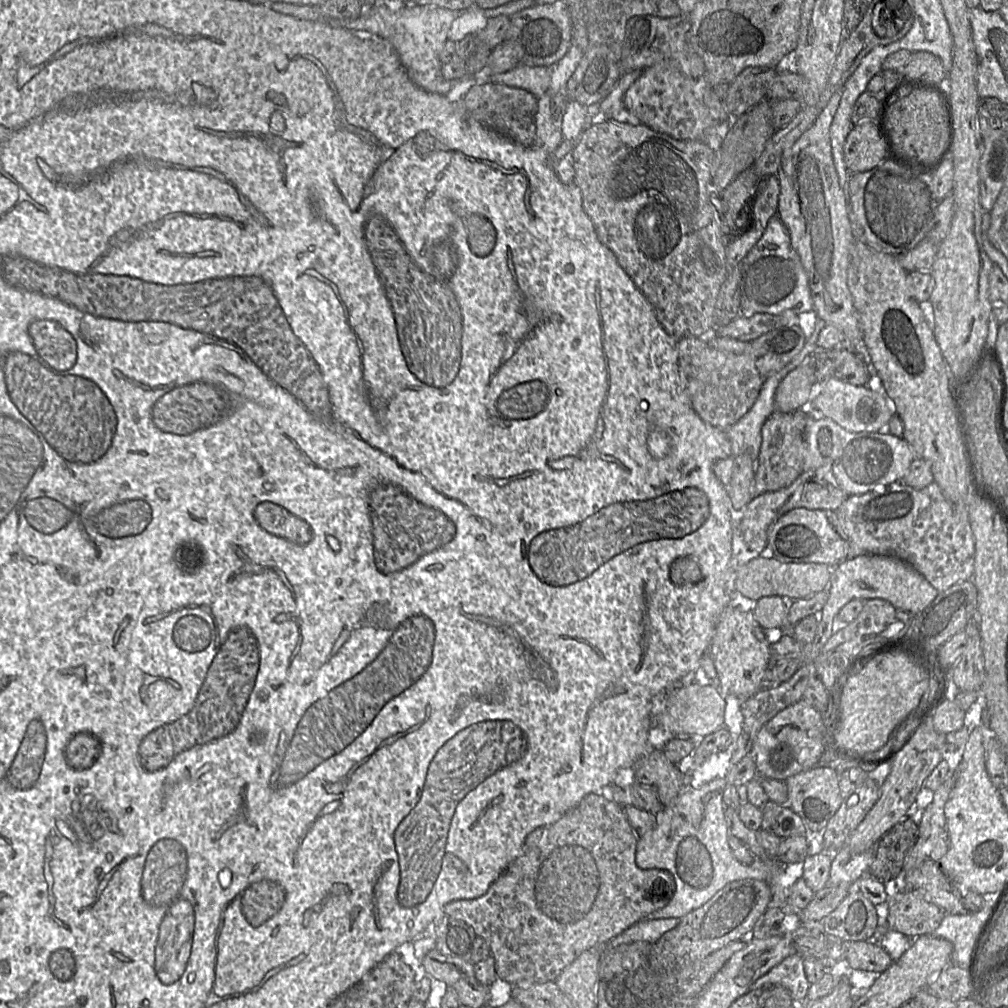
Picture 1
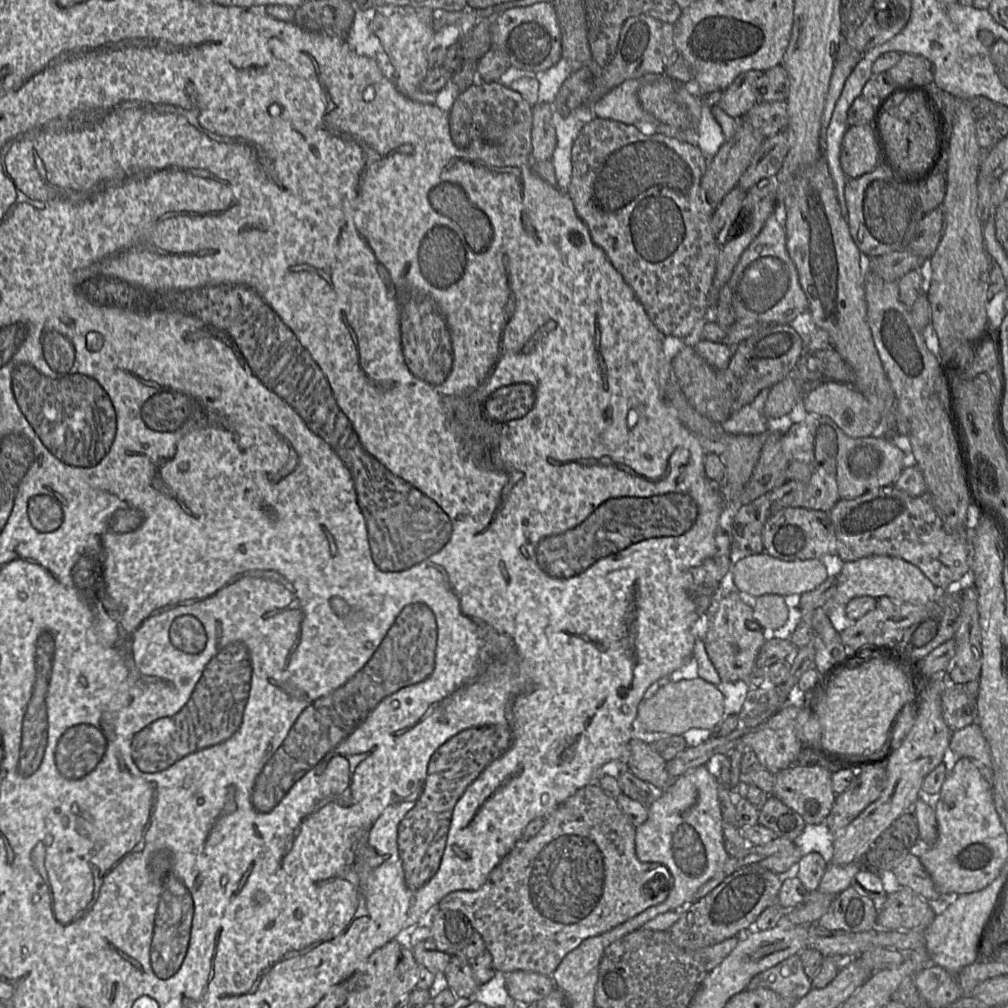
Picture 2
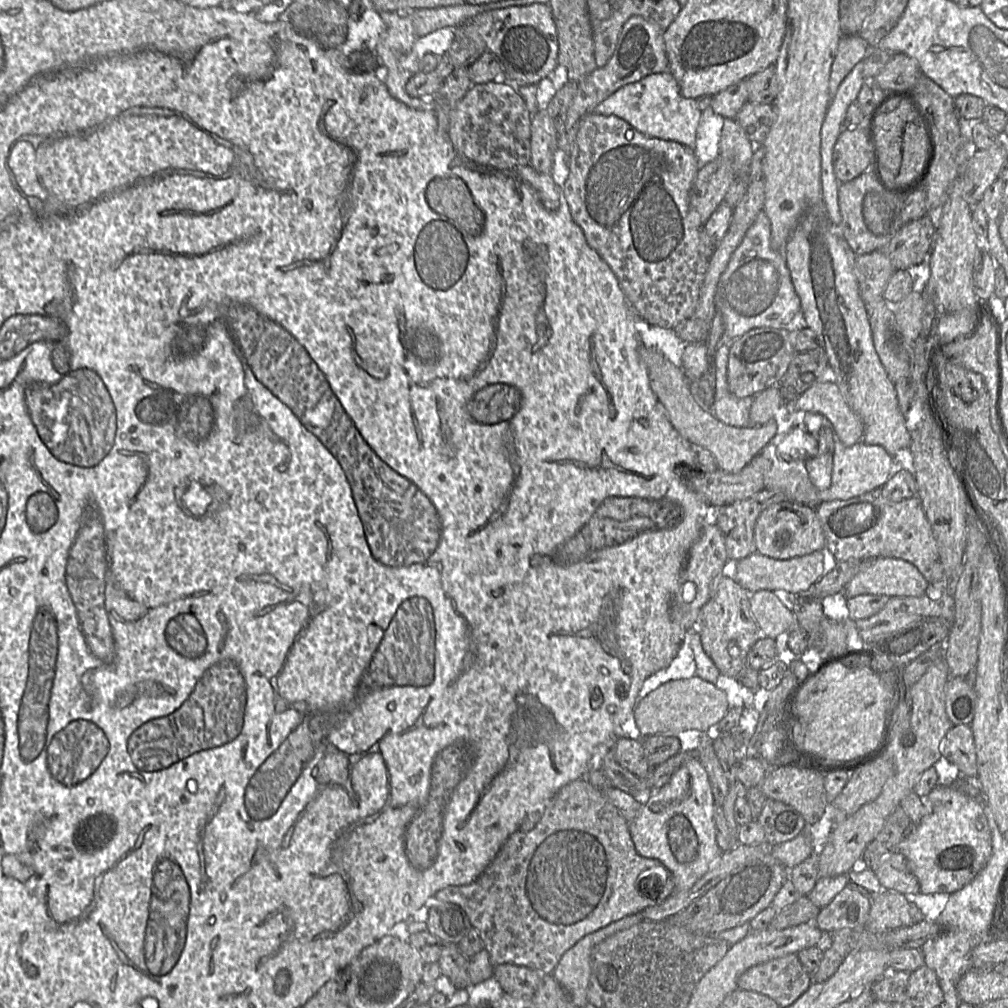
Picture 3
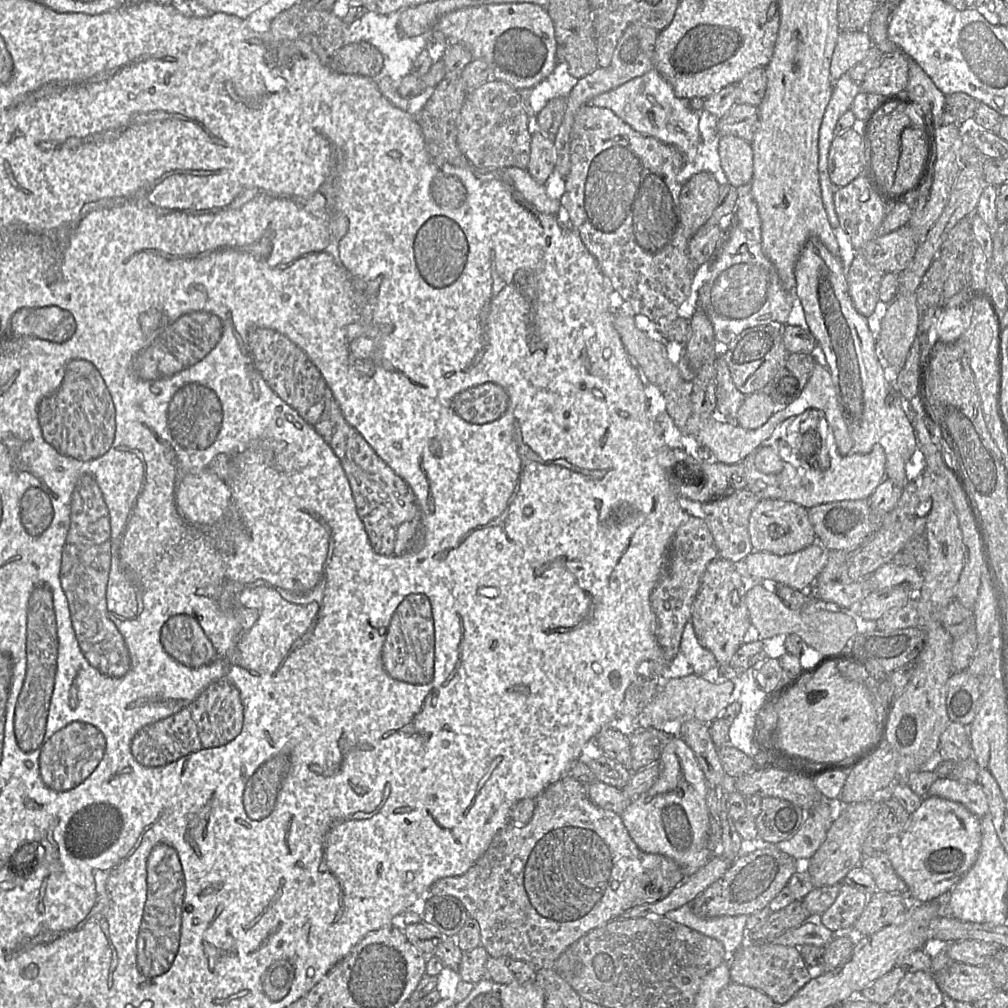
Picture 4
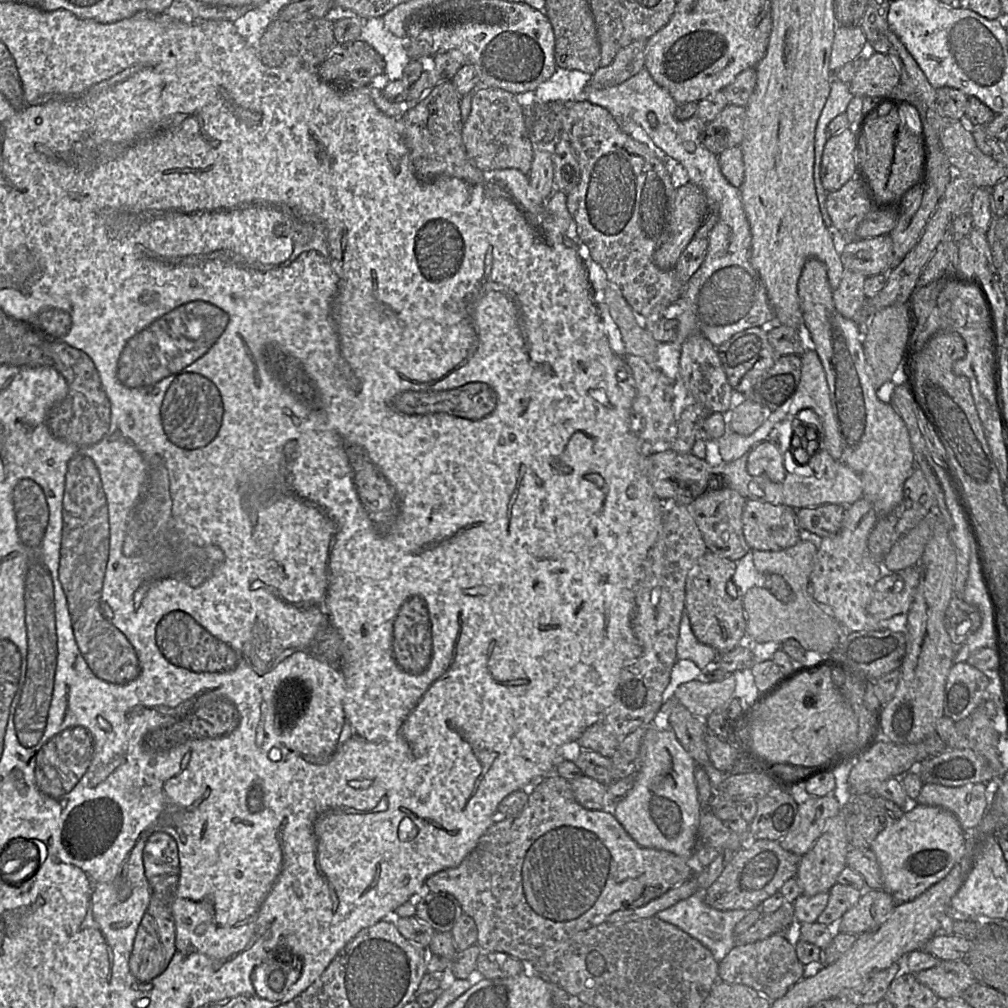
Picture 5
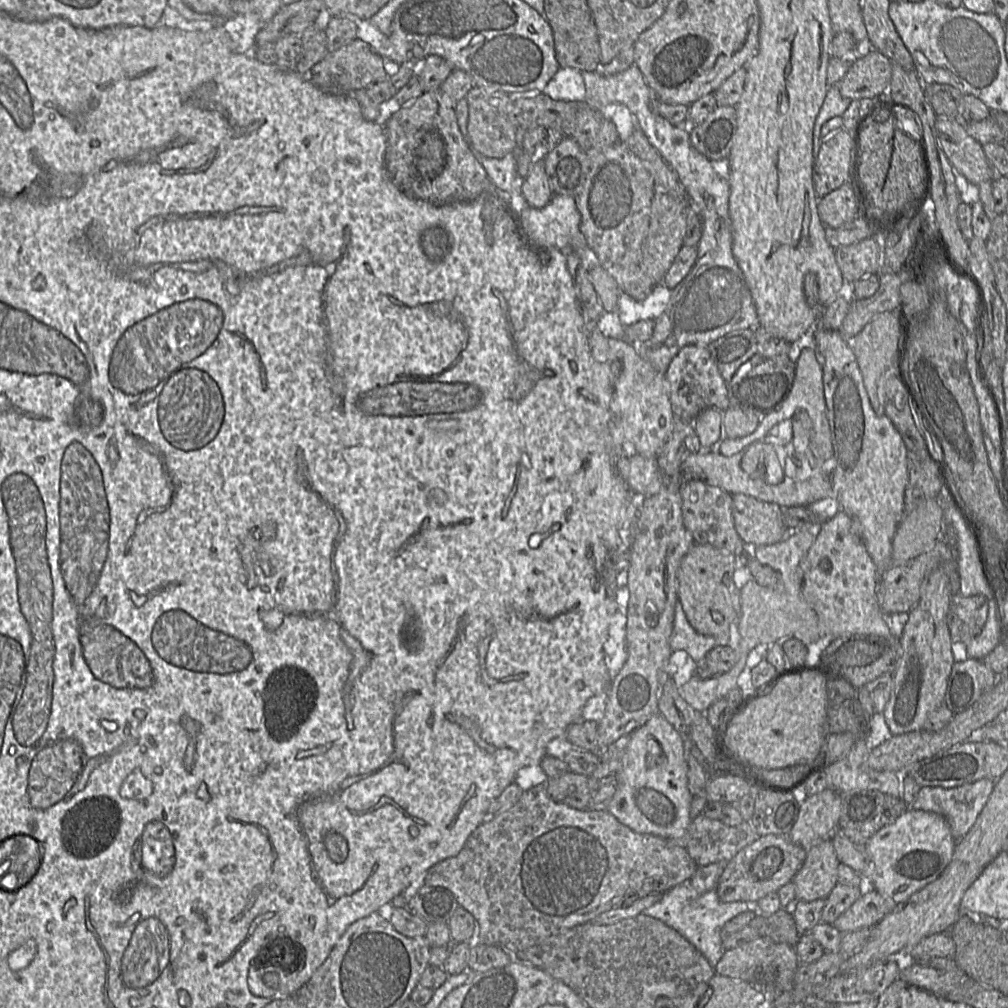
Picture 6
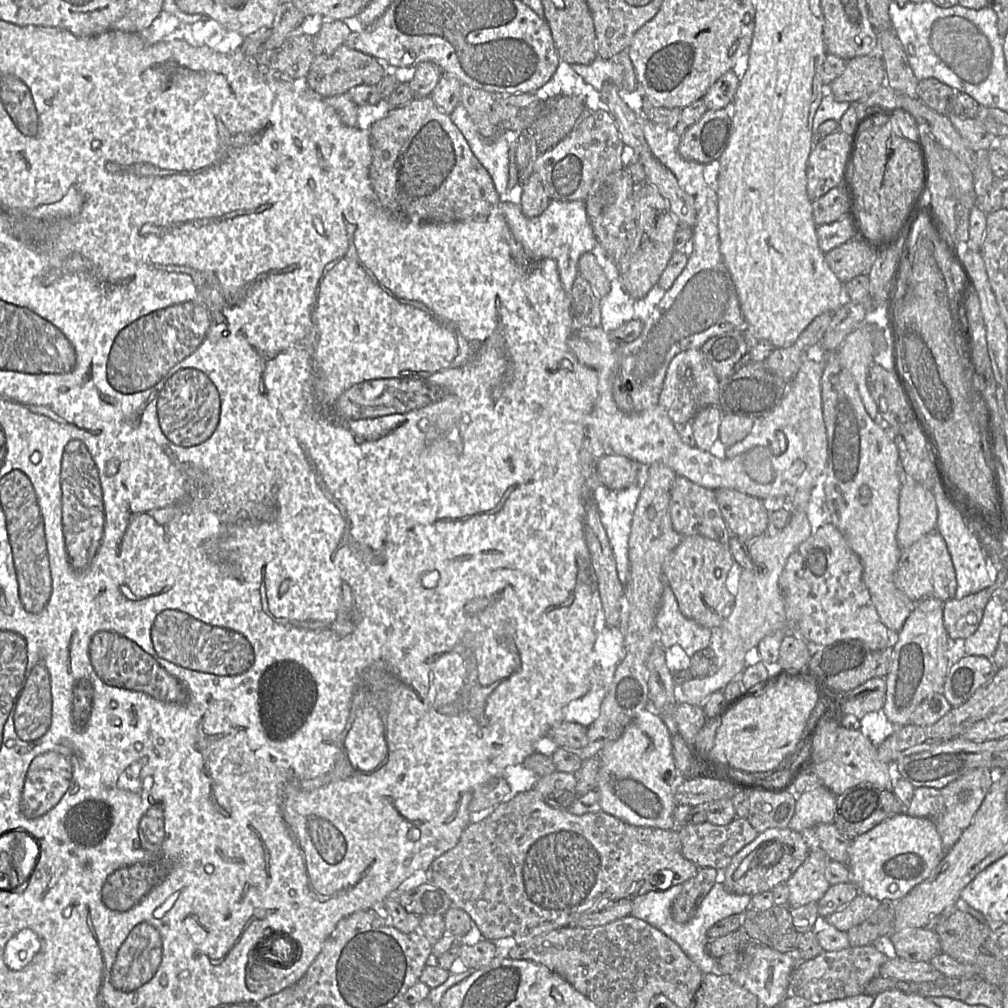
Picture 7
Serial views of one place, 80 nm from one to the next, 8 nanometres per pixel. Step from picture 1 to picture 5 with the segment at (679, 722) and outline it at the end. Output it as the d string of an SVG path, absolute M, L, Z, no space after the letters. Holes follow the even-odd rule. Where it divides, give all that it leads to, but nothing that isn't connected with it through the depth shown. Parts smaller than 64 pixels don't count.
M731 673L721 681L704 683L691 680L682 683L674 697L694 716L705 720L714 710L722 708L733 697L735 677Z

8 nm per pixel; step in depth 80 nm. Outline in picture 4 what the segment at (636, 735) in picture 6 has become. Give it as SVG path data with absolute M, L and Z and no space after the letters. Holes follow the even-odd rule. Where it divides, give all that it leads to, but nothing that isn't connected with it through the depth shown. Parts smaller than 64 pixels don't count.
M673 737L663 748L660 774L654 785L631 800L621 814L622 821L637 847L651 854L673 859L684 877L689 877L713 856L710 844L709 811L706 803L708 782L690 747Z

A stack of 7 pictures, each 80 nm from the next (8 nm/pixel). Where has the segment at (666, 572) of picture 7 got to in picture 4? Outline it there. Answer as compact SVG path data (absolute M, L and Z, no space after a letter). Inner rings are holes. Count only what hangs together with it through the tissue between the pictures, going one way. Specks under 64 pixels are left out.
M717 557L708 564L692 605L691 620L699 644L713 653L720 666L729 666L749 632L751 622L746 606L746 592L746 586L733 562Z

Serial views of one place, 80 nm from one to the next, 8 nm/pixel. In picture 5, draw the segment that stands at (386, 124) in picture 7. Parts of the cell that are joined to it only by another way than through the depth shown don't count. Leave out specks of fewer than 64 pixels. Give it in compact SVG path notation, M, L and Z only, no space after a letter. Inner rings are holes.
M451 81L439 83L398 118L400 134L409 149L414 170L422 179L450 176L469 184L484 180L482 170L468 157L462 141L461 97Z

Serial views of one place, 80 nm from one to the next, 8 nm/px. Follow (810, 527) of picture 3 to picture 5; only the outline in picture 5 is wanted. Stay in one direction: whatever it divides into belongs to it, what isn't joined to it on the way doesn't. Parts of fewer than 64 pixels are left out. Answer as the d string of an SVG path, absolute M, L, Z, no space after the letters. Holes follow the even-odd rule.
M758 500L746 501L742 529L751 550L779 551L804 537L797 524L795 509Z

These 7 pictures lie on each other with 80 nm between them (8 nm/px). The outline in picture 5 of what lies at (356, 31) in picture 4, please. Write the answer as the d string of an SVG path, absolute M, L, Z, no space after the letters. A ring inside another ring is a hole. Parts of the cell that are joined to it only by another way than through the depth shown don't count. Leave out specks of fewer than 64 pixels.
M383 17L362 19L358 37L375 49L384 59L384 79L395 81L402 78L404 68L410 62L407 54L408 37L398 37L386 29Z

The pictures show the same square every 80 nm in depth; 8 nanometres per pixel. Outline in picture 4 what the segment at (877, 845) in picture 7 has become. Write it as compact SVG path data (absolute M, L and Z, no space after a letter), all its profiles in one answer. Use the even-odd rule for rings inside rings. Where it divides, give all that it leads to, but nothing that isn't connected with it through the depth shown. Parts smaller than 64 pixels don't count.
M923 797L904 829L886 841L884 853L896 874L907 884L909 894L922 902L952 890L977 860L981 844L980 819L959 802Z

